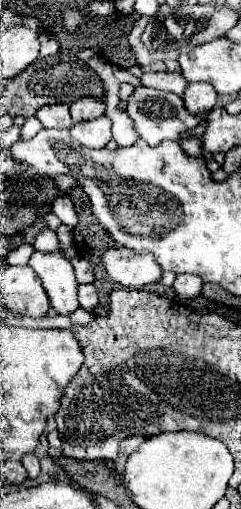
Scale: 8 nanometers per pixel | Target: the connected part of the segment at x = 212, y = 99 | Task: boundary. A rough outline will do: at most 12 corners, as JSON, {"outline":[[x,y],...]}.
{"outline":[[189,83],[183,103],[201,123],[181,139],[199,137],[207,126],[207,113],[217,103],[209,83]]}

